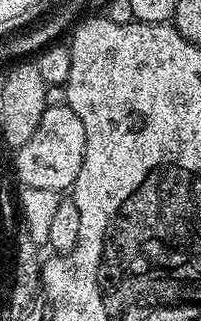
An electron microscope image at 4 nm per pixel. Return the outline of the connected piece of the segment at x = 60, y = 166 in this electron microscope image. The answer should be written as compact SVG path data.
M52 104L48 106L48 114L42 122L40 132L24 148L18 166L20 166L22 178L28 184L51 189L54 192L64 192L75 184L84 154L85 130L82 118L67 104L61 104L61 106Z

